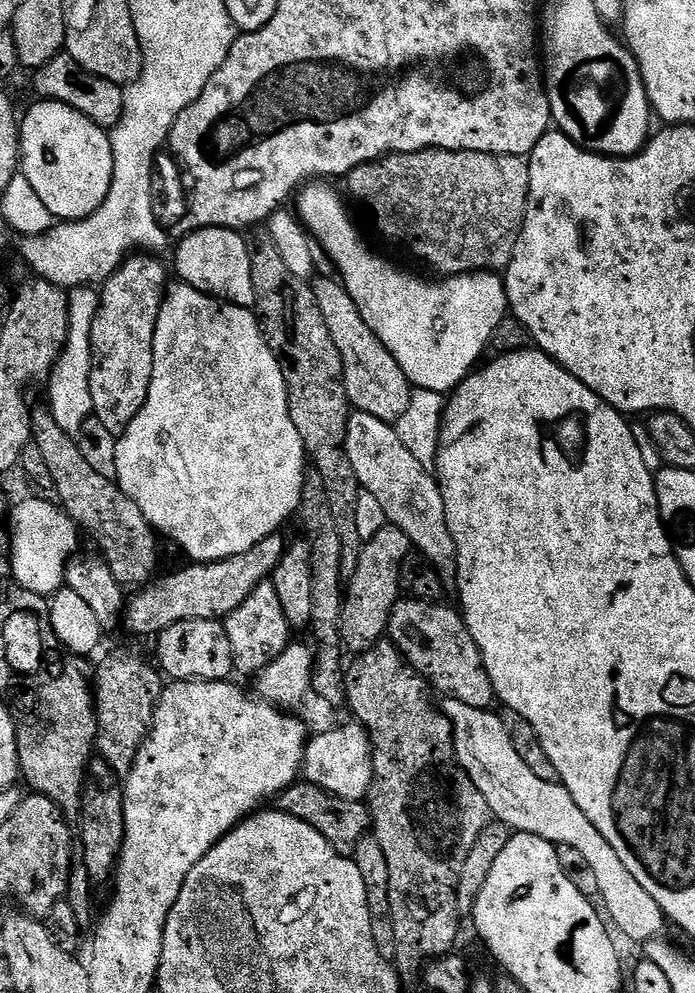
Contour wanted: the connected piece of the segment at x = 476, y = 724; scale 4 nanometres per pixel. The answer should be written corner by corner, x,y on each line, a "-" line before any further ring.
445,699
443,703
442,711
447,714
456,735
456,756
474,786
478,786
482,798
486,798
489,813
516,832
534,834
551,844
565,844
574,846
574,850
582,850
582,854
586,854
586,862
590,862
594,874
598,874
599,899
604,900
603,911
614,928
616,923
615,931
639,942
657,939
666,925
663,910
654,898
650,898
650,894
646,894
644,887
634,879
634,874
626,870
614,846
598,834
594,822
578,810
578,802
570,798
564,785
544,782
530,770
515,750
511,734
495,711
466,706
466,702
457,700

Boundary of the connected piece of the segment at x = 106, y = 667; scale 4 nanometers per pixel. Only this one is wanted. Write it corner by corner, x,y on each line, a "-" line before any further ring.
124,652
121,656
106,657
94,672
96,717
100,727
96,735
98,756
121,778
127,778
132,773
136,756
152,730
152,719
156,705
160,702
160,693
166,687
161,673
153,668
142,657

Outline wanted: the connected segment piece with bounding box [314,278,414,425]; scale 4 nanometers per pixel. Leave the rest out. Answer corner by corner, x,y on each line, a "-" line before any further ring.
339,279
315,281
314,291
322,318
326,318
326,326
330,326
330,338
334,338
334,346
338,346
340,357
344,359
344,385
348,391
349,405
357,412
365,412
395,425
396,420
406,414
406,406
410,406
414,391
402,366
394,362
374,330
366,326
354,298
350,298

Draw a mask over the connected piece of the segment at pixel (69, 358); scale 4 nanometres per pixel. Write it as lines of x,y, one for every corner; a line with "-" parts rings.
95,287
73,288
68,292
70,306
70,326
64,350
56,360
52,374
46,381
48,387
47,407
50,409
58,426
73,434
93,415
90,398
90,370
92,369
92,327
96,312
100,308
100,293

